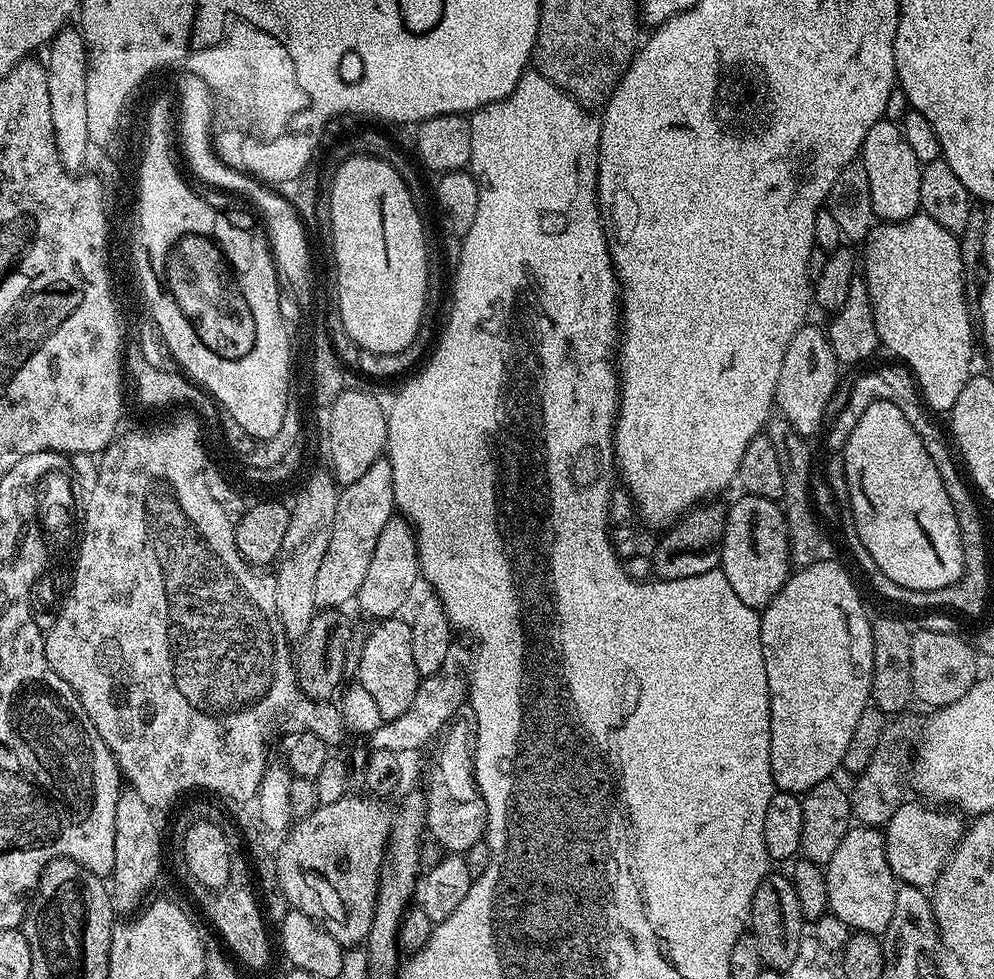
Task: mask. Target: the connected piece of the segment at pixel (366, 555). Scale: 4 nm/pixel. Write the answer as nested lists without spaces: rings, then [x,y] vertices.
[[[381,458],[358,478],[358,482],[347,485],[338,495],[338,506],[334,510],[334,530],[330,534],[330,546],[326,546],[326,558],[318,570],[314,586],[314,602],[320,610],[340,610],[347,600],[351,601],[366,578],[374,545],[378,534],[394,518],[394,472],[386,458]]]

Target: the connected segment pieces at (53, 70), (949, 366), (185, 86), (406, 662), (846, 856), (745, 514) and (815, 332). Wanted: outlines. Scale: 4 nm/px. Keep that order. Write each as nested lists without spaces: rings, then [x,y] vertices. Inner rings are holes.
[[[61,29],[47,45],[48,60],[46,59],[46,67],[48,69],[48,89],[50,90],[50,122],[54,122],[56,149],[64,169],[73,173],[75,171],[74,165],[83,158],[87,150],[90,150],[88,135],[80,130],[86,126],[86,116],[84,115],[86,110],[86,78],[90,65],[88,63],[88,44],[77,29],[70,29]]]
[[[923,214],[905,220],[877,223],[862,244],[863,276],[865,272],[862,283],[868,289],[874,326],[883,351],[897,356],[916,375],[916,380],[920,383],[919,395],[933,413],[951,413],[954,402],[958,402],[958,394],[962,394],[962,386],[966,386],[968,377],[974,372],[972,368],[974,316],[973,313],[972,316],[968,313],[970,299],[965,292],[966,275],[959,246],[959,239],[953,233],[938,226],[934,218]]]
[[[181,71],[176,77],[178,77],[176,80],[176,90],[178,92],[176,134],[179,149],[181,146],[182,154],[191,172],[200,181],[214,188],[246,196],[260,210],[266,226],[264,236],[268,241],[269,252],[275,266],[280,297],[286,302],[290,310],[295,308],[297,304],[309,302],[306,294],[309,277],[308,267],[314,264],[314,257],[310,252],[310,242],[306,234],[307,225],[291,202],[283,198],[273,187],[257,180],[255,177],[246,175],[244,172],[226,166],[220,160],[212,139],[215,121],[214,94],[206,93],[206,85],[200,76]]]
[[[389,618],[381,620],[375,625],[376,629],[368,632],[366,646],[363,647],[361,665],[358,666],[356,676],[358,683],[370,693],[370,698],[378,705],[381,721],[398,718],[398,714],[406,714],[410,702],[414,702],[414,690],[418,690],[422,673],[416,669],[414,654],[412,653],[412,625],[407,619]]]
[[[849,827],[846,838],[838,846],[834,858],[824,868],[828,891],[828,912],[842,918],[852,932],[883,934],[894,914],[894,898],[898,881],[886,862],[884,833],[880,828]]]
[[[747,494],[741,497],[728,508],[719,571],[726,574],[726,582],[746,606],[762,610],[782,590],[790,575],[788,525],[777,501]]]
[[[812,322],[790,338],[786,346],[786,358],[782,358],[782,374],[778,374],[774,408],[794,430],[805,438],[812,435],[824,424],[824,411],[836,392],[836,368],[838,361],[828,341],[828,333],[823,327],[815,328]]]

